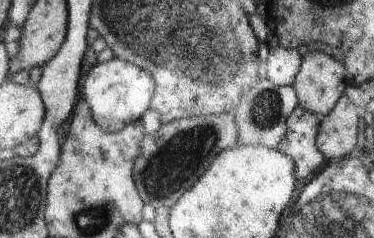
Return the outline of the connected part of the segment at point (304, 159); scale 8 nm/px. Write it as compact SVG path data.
M299 106L289 118L289 131L278 150L297 162L298 179L313 181L328 159L318 146L323 119Z

